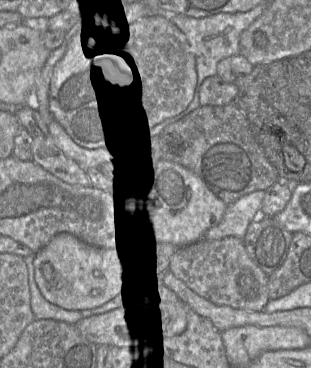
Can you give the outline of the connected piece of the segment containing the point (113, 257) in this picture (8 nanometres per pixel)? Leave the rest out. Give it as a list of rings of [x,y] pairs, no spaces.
[[[63,232],[35,253],[35,281],[43,297],[67,310],[84,311],[116,299],[126,287],[125,260],[121,253],[102,249]]]

